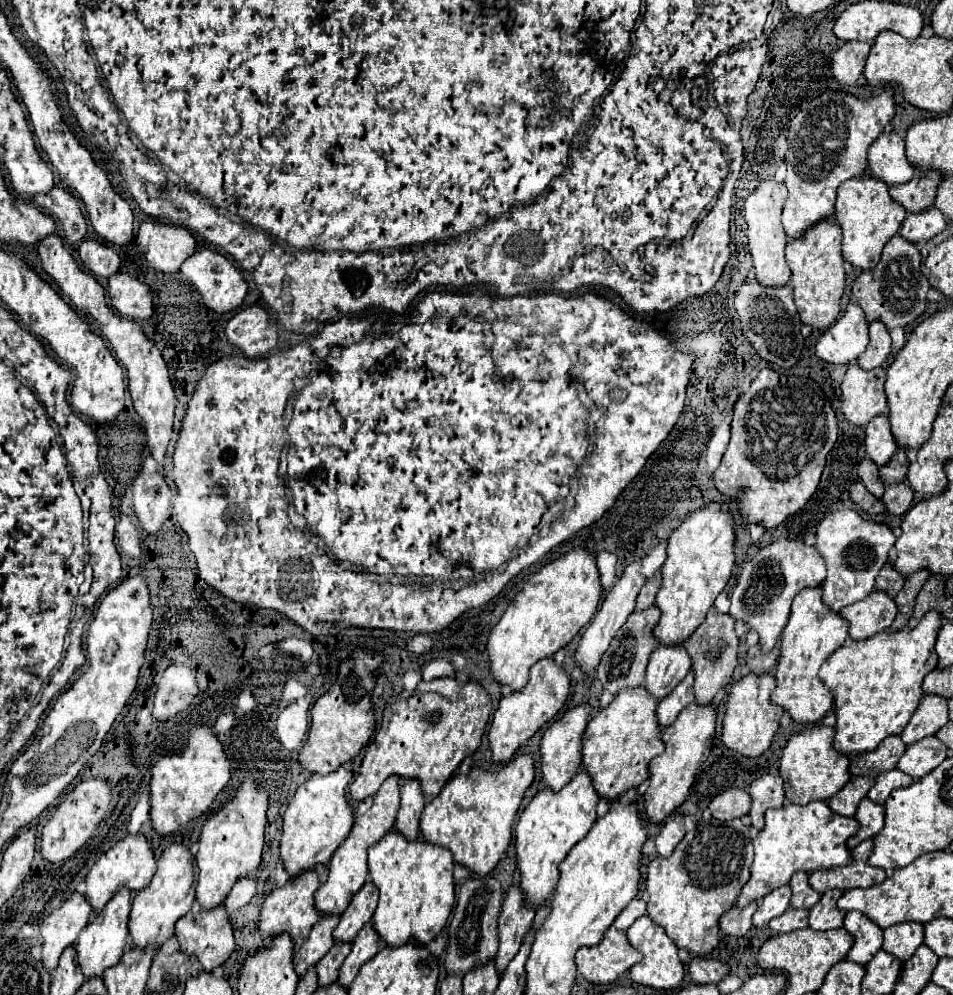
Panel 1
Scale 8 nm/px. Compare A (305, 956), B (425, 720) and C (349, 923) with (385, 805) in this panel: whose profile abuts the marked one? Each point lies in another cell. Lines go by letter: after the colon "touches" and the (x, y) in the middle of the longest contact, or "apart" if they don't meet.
A: touches (329, 914)
B: touches (386, 779)
C: touches (353, 895)

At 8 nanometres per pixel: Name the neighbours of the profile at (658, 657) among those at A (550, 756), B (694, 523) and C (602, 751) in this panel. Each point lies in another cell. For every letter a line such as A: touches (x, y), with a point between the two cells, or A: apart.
A: apart
B: touches (671, 644)
C: touches (650, 692)

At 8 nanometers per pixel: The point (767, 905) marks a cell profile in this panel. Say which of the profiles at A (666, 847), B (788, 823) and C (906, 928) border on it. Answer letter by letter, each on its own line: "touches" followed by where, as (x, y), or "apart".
A: apart
B: touches (772, 890)
C: apart

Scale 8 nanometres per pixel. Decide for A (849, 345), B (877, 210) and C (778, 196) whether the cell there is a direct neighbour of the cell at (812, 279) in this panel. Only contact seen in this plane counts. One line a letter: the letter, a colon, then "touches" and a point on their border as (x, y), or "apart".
A: touches (833, 323)
B: touches (841, 239)
C: touches (787, 263)

